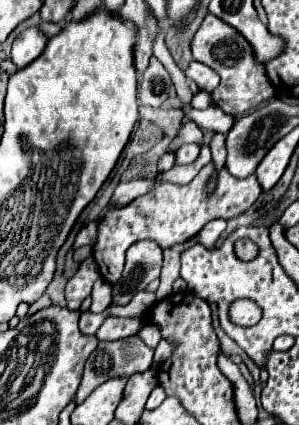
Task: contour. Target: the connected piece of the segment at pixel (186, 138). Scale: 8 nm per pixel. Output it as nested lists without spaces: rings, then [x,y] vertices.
[[[187,122],[187,124],[181,126],[179,134],[173,138],[166,152],[176,152],[179,146],[183,146],[183,144],[193,144],[193,142],[199,142],[199,146],[203,146],[203,132],[201,132],[201,128],[199,128],[195,122]]]

